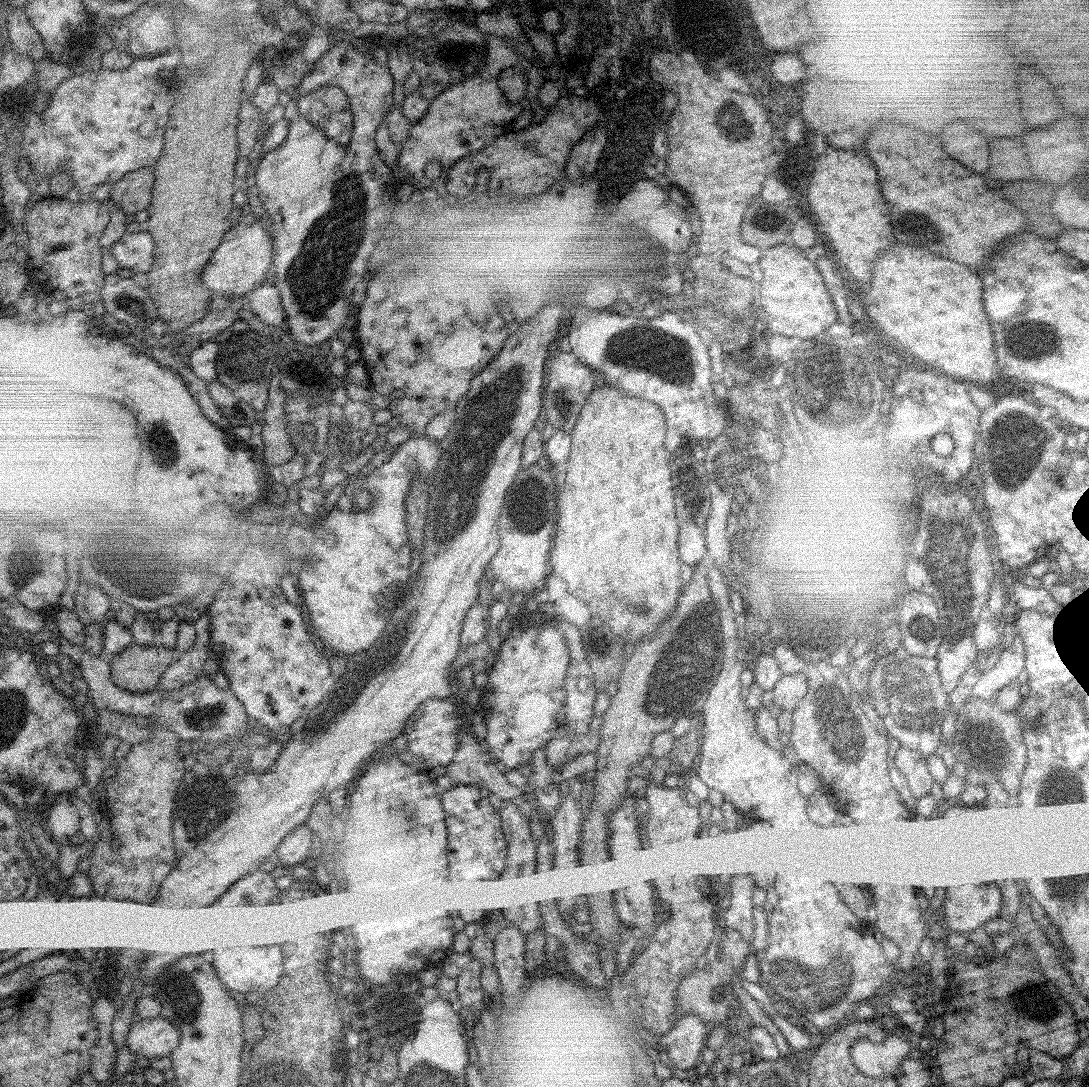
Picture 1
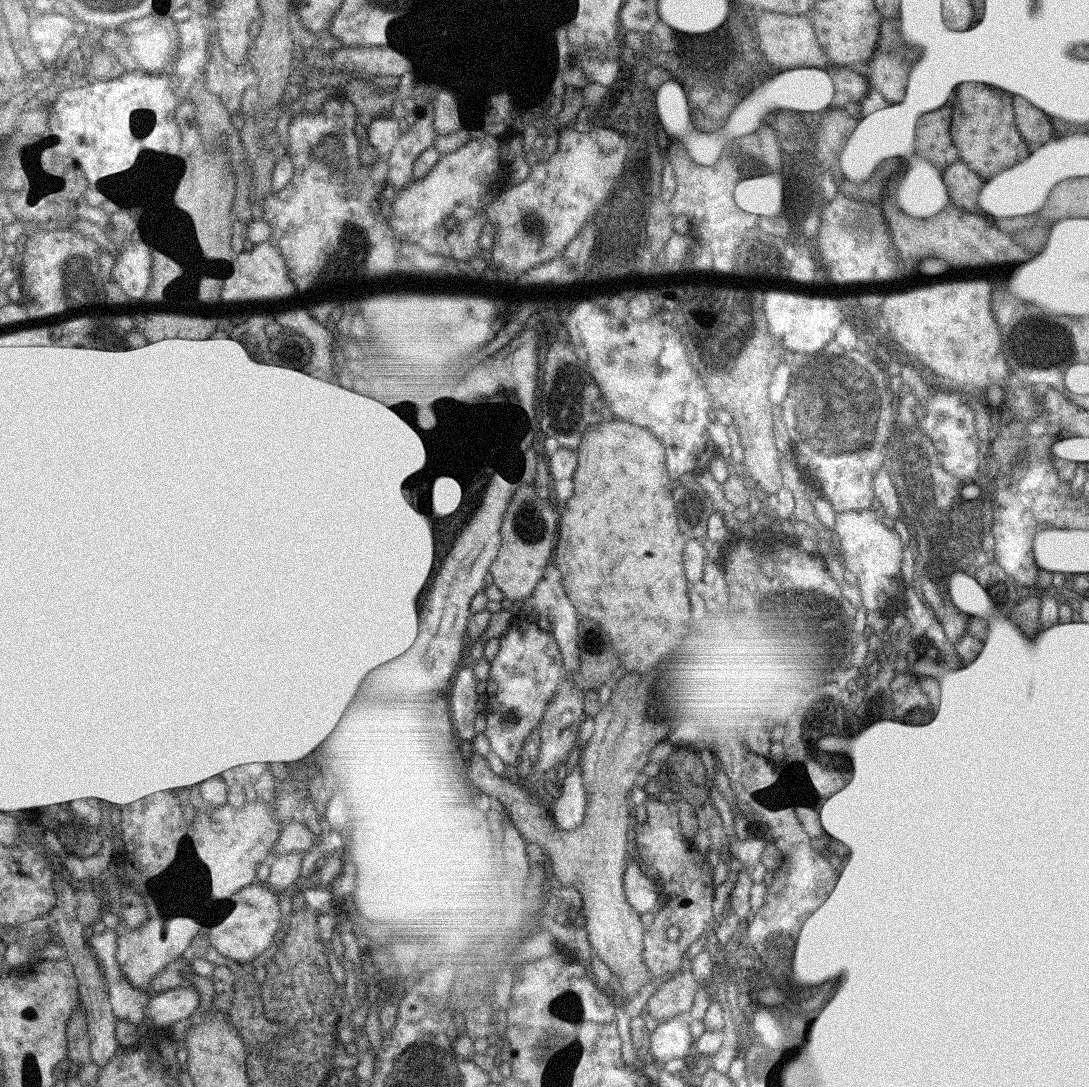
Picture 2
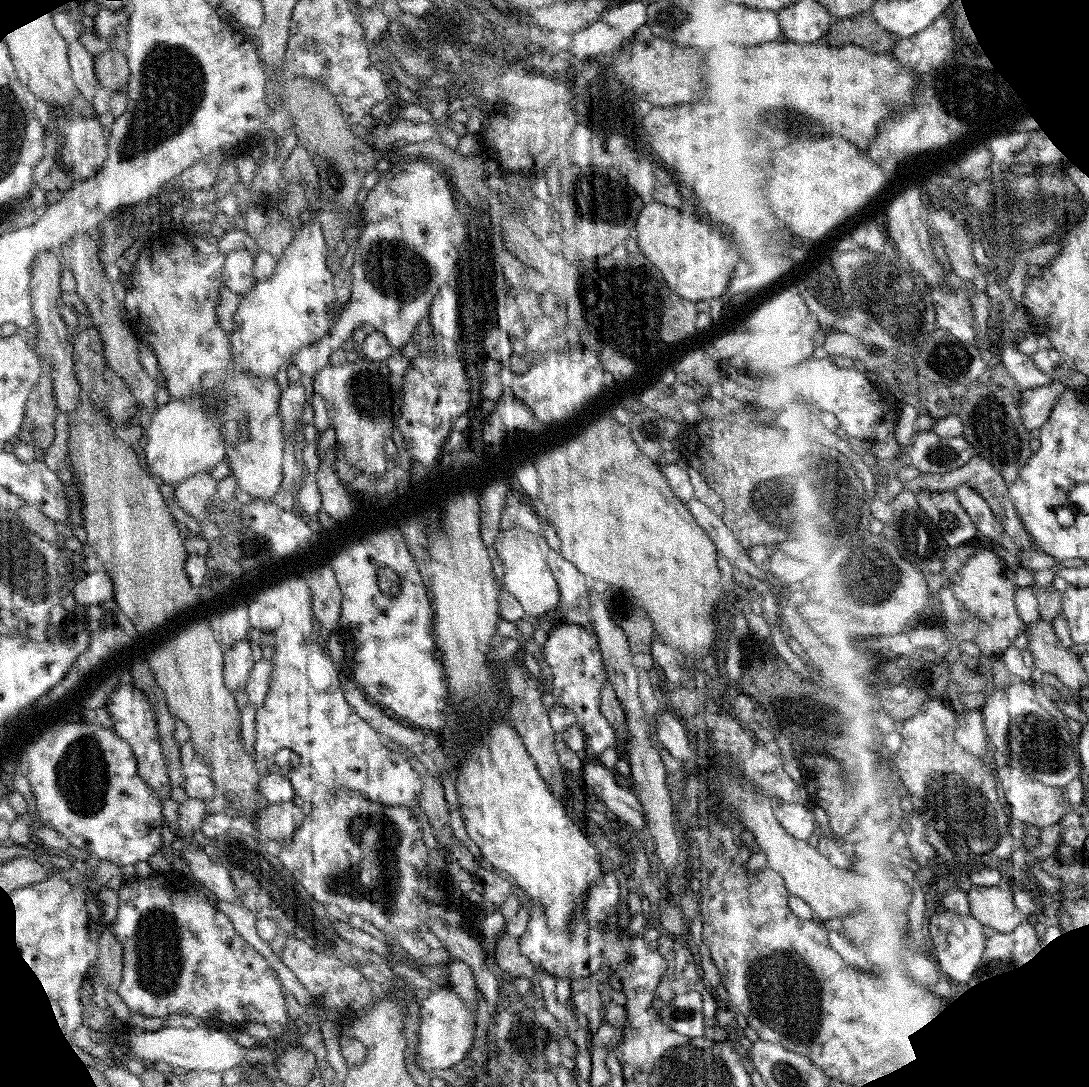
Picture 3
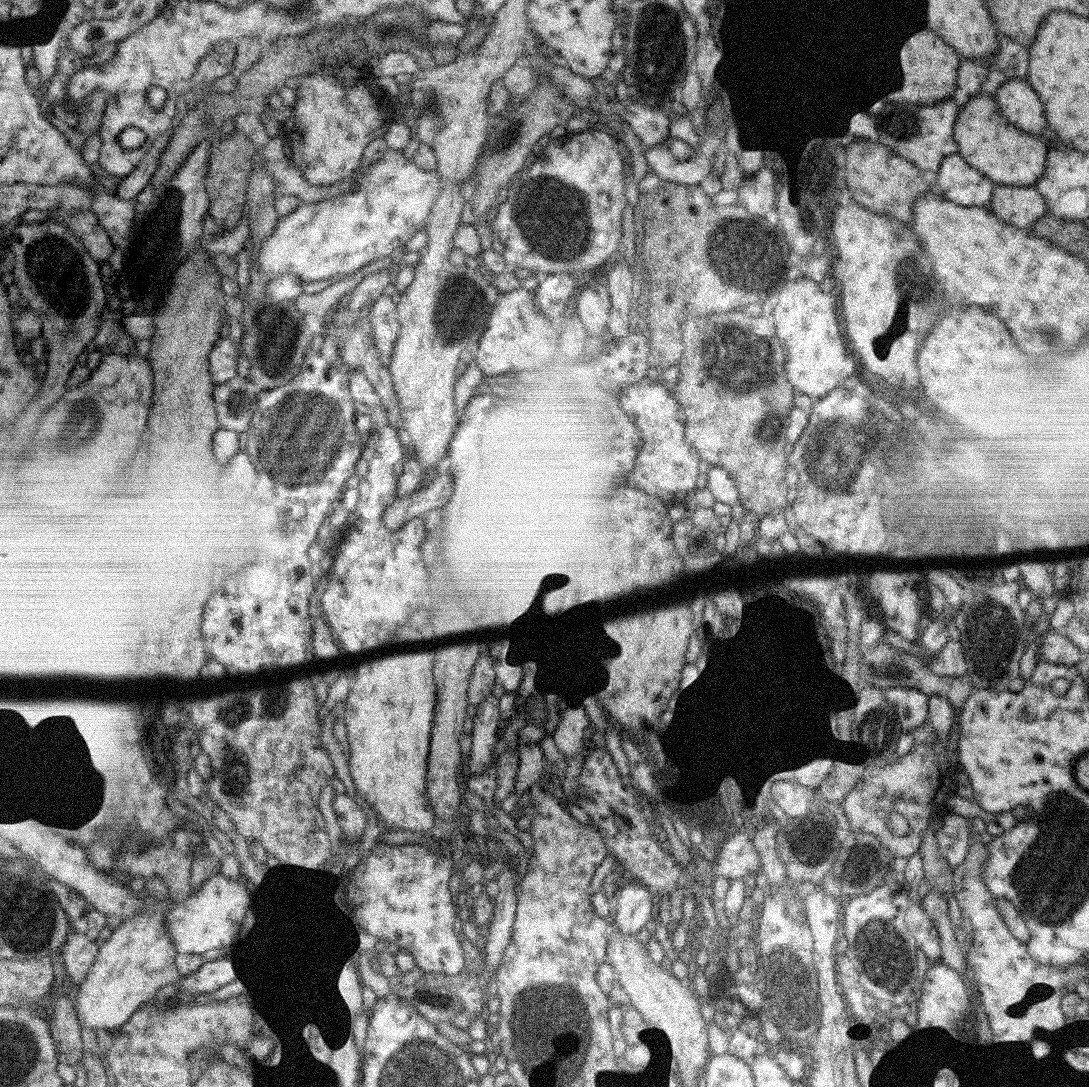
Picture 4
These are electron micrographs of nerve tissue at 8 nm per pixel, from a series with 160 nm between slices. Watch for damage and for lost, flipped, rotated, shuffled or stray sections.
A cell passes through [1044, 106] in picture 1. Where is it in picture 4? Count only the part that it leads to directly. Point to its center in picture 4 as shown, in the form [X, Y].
[1018, 103]

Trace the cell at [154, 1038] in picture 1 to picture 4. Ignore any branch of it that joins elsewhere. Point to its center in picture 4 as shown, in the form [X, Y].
[212, 976]

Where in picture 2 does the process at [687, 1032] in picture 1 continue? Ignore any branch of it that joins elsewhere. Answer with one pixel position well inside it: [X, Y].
[670, 1039]

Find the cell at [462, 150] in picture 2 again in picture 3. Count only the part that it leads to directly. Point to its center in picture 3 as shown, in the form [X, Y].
[296, 308]

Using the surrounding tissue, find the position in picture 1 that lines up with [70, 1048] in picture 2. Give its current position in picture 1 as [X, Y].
[72, 1073]

